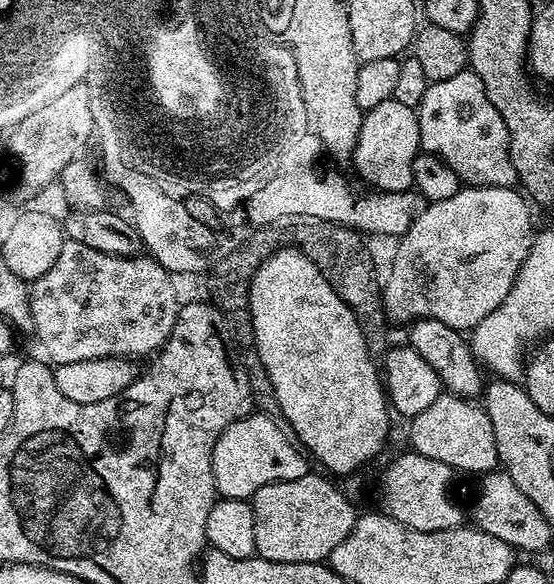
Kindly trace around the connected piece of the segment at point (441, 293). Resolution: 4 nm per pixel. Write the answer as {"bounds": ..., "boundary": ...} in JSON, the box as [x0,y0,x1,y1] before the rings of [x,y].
{"bounds":[383,186,535,330],"boundary":[[[463,186],[455,194],[451,194],[451,198],[443,198],[442,200],[429,202],[423,214],[418,217],[412,217],[412,219],[408,221],[407,227],[409,227],[409,229],[407,229],[406,232],[404,229],[396,241],[398,244],[397,249],[393,252],[393,265],[389,268],[389,277],[387,277],[386,280],[384,277],[383,280],[383,303],[386,317],[388,317],[390,321],[405,320],[404,322],[412,322],[418,318],[428,318],[443,322],[443,326],[451,326],[458,330],[472,330],[491,310],[495,310],[501,305],[503,298],[507,298],[507,294],[511,290],[511,286],[515,282],[515,278],[527,258],[535,235],[533,220],[529,217],[529,208],[531,209],[530,201],[526,199],[516,187],[474,188],[472,186]]]}

